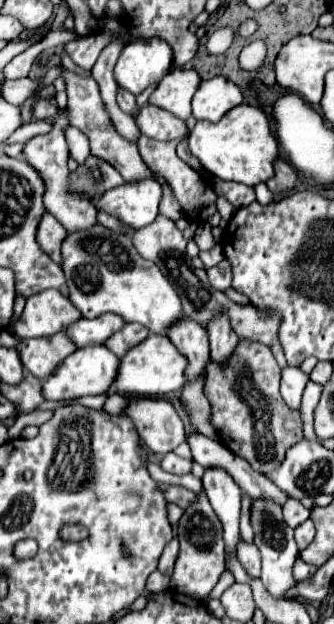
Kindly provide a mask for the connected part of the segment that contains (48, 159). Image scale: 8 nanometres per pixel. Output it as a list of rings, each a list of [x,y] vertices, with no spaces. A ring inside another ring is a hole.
[[[57,126],[53,128],[49,134],[45,136],[35,136],[29,142],[25,142],[23,146],[23,160],[29,162],[29,166],[41,174],[41,180],[45,184],[45,194],[43,194],[43,204],[45,210],[49,214],[53,214],[67,230],[81,230],[87,226],[95,224],[95,206],[83,198],[77,192],[71,192],[71,178],[69,178],[69,168],[67,168],[67,160],[69,160],[69,150],[67,150],[67,142],[63,136],[63,130]]]

